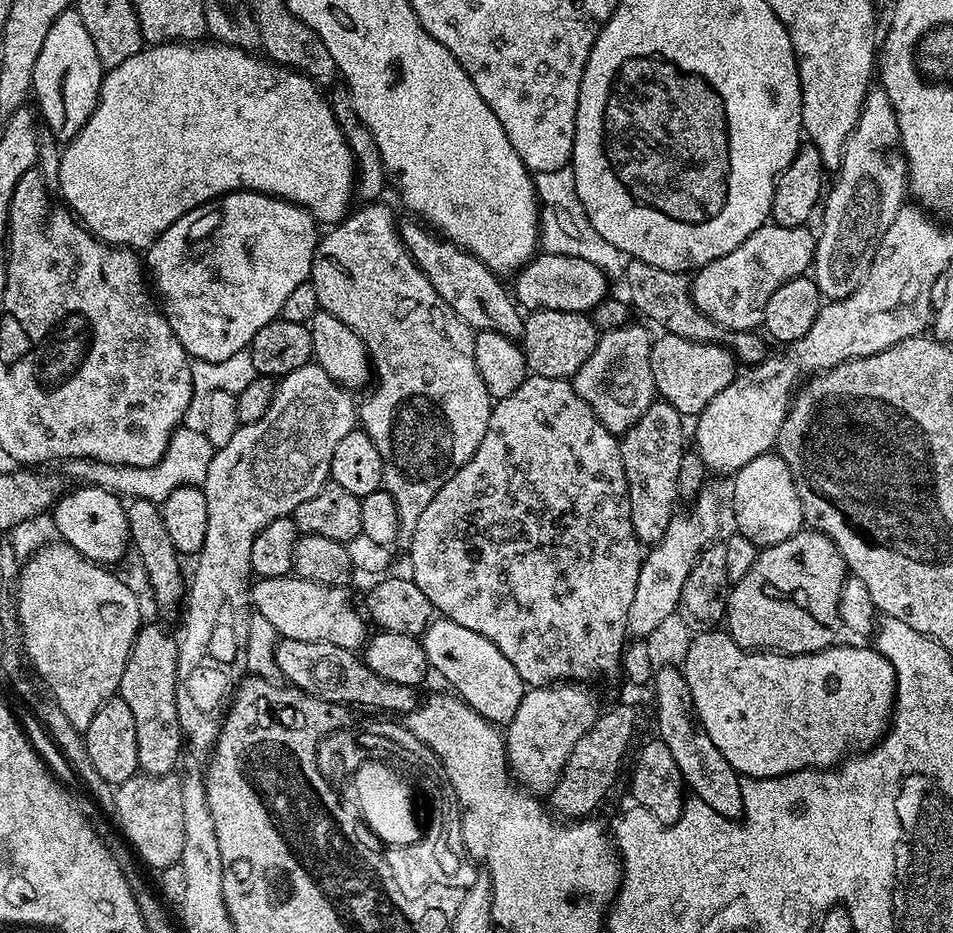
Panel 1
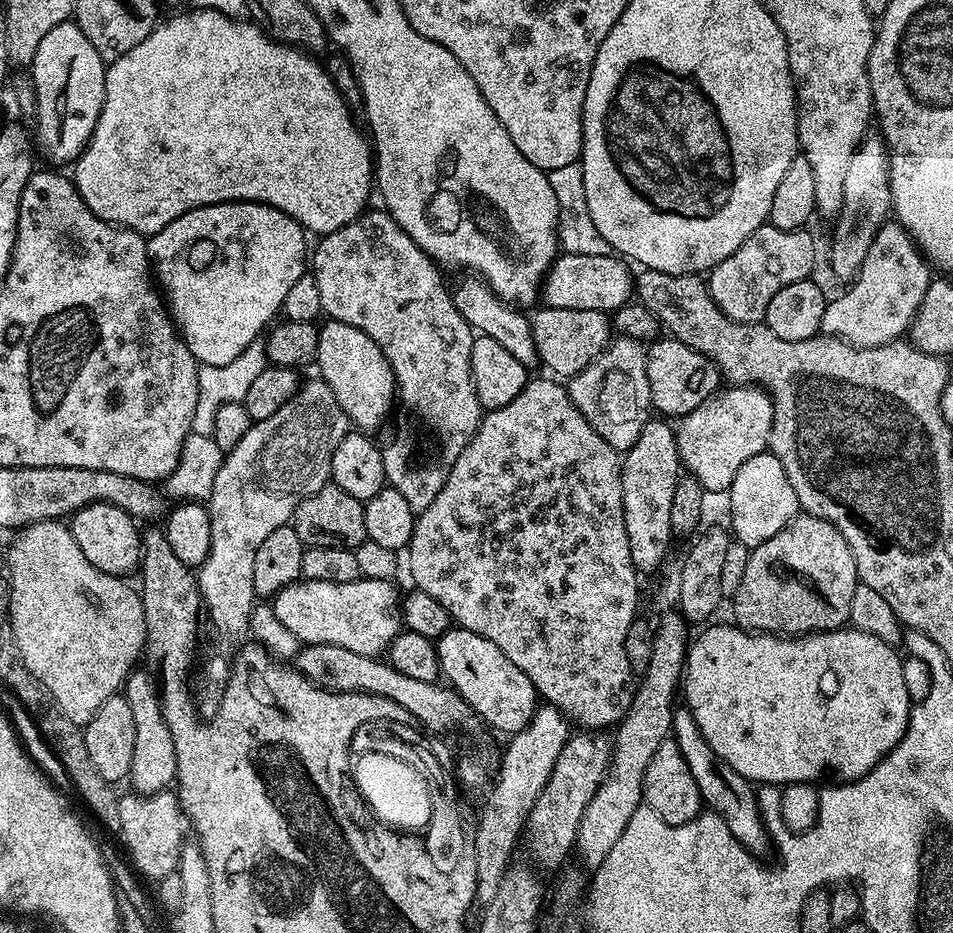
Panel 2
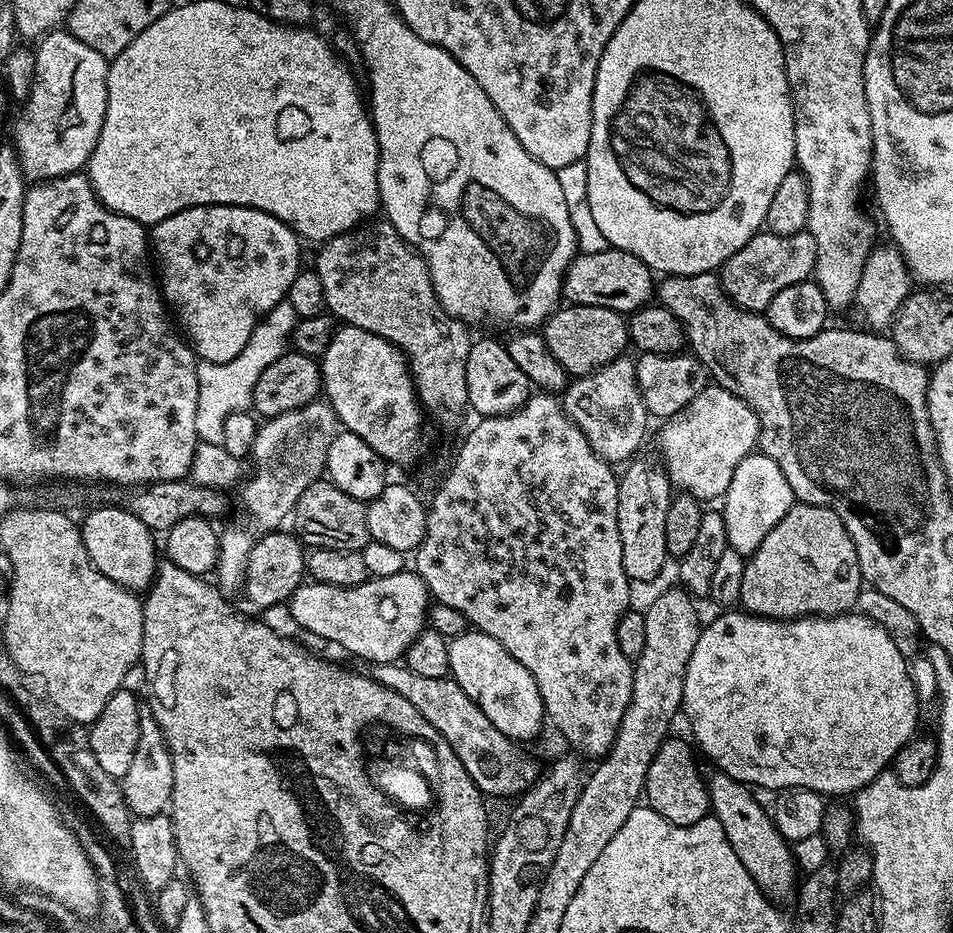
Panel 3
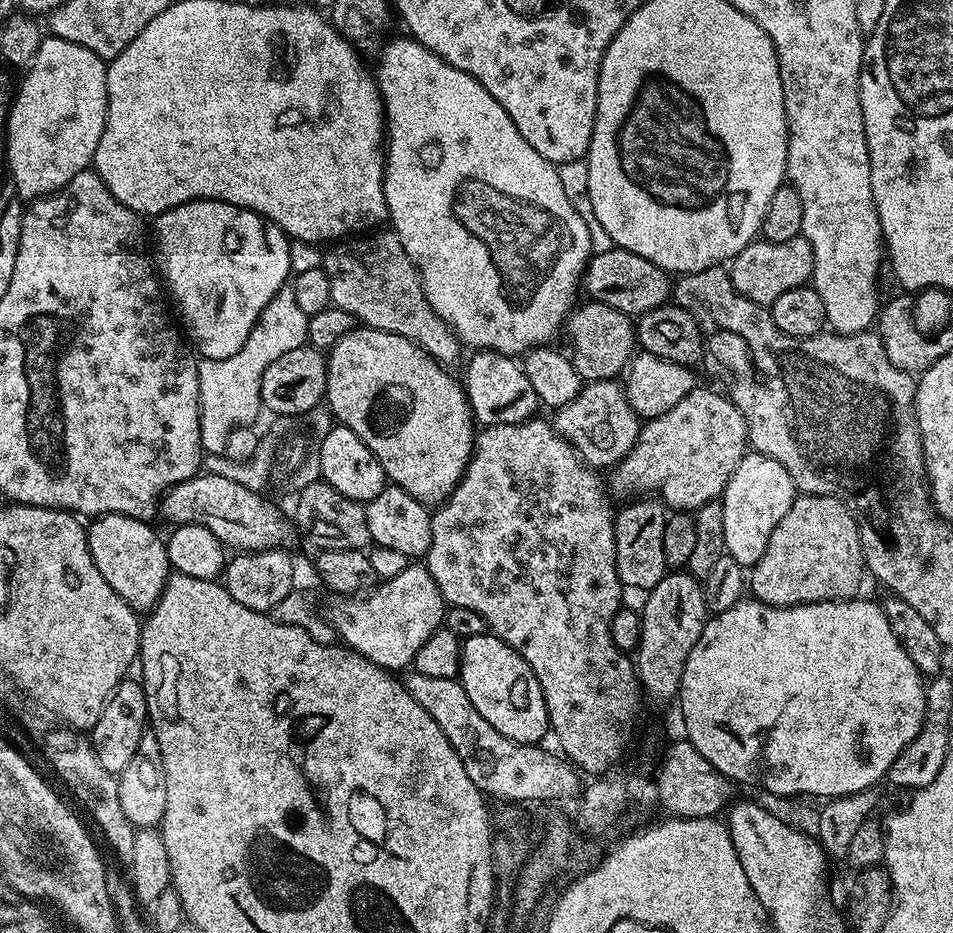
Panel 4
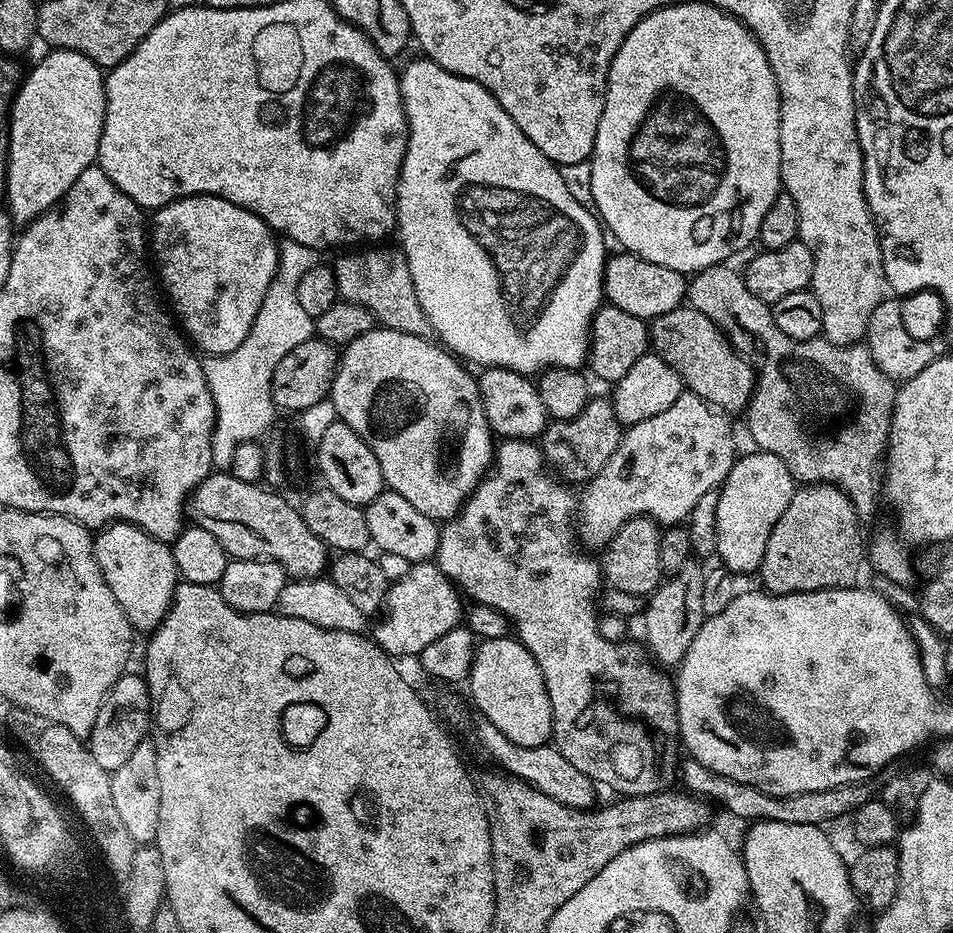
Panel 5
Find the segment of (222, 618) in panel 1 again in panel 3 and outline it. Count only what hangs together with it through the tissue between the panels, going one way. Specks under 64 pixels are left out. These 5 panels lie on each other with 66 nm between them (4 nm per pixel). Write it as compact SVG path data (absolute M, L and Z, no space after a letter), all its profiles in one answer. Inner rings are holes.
M324 398L314 399L286 414L269 416L257 427L250 451L252 477L239 485L240 508L244 513L237 520L230 521L224 529L221 527L218 532L220 541L214 584L222 593L241 591L250 550L254 550L256 543L267 532L277 531L283 525L280 523L287 521L296 509L298 498L302 498L302 490L325 475L326 454L337 431L336 411Z

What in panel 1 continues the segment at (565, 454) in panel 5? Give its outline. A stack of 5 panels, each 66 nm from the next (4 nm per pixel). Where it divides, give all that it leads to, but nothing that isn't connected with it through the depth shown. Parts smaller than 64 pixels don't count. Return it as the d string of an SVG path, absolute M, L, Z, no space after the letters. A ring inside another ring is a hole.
M629 322L620 328L603 333L596 341L594 354L571 377L573 389L590 406L598 422L617 438L646 414L648 407L657 399L654 374L650 370L650 350L653 337L640 324Z

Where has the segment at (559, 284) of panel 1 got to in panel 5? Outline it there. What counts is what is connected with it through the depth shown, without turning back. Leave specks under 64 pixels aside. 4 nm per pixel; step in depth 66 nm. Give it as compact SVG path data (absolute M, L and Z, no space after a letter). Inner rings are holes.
M620 250L609 255L604 265L604 294L607 303L618 306L618 310L626 310L626 314L634 314L634 318L651 322L685 303L688 280L685 273L670 270L670 266L658 266Z

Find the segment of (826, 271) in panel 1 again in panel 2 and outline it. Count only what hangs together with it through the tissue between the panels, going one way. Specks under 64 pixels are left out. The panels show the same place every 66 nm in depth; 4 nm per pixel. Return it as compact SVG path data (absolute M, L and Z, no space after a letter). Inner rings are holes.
M868 134L857 146L854 156L850 158L850 167L846 170L846 182L842 186L842 206L834 216L836 225L832 228L828 264L838 279L845 280L844 282L851 281L860 271L862 262L866 258L866 250L870 250L870 242L874 242L874 234L878 234L878 230L889 219L891 212L888 148L879 135Z

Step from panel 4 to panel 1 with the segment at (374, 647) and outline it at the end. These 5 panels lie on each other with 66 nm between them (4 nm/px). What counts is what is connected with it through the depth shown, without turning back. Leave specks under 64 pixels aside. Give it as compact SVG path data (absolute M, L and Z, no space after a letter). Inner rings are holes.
M295 574L260 578L252 585L251 607L274 626L277 637L298 642L334 642L334 646L360 650L366 643L366 620L361 609L352 605L348 590L344 586L315 584Z

